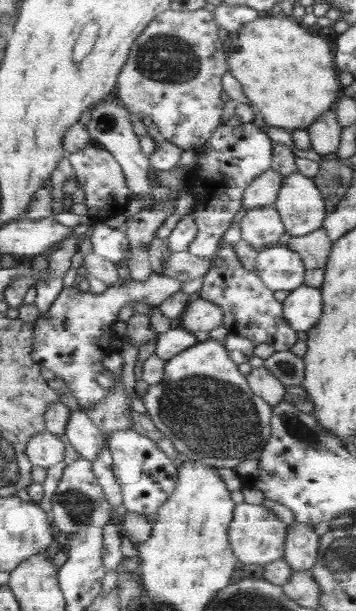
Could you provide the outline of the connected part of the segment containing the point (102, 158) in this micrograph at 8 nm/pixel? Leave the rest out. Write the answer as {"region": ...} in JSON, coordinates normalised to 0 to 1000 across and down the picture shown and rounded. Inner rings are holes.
{"region":[[[230,242],[222,249],[188,250],[188,259],[211,277],[222,306],[236,313],[236,324],[258,360],[323,354],[326,349],[343,349],[351,344],[351,337],[371,326],[371,311],[357,301],[343,270],[312,249],[289,242]]]}

